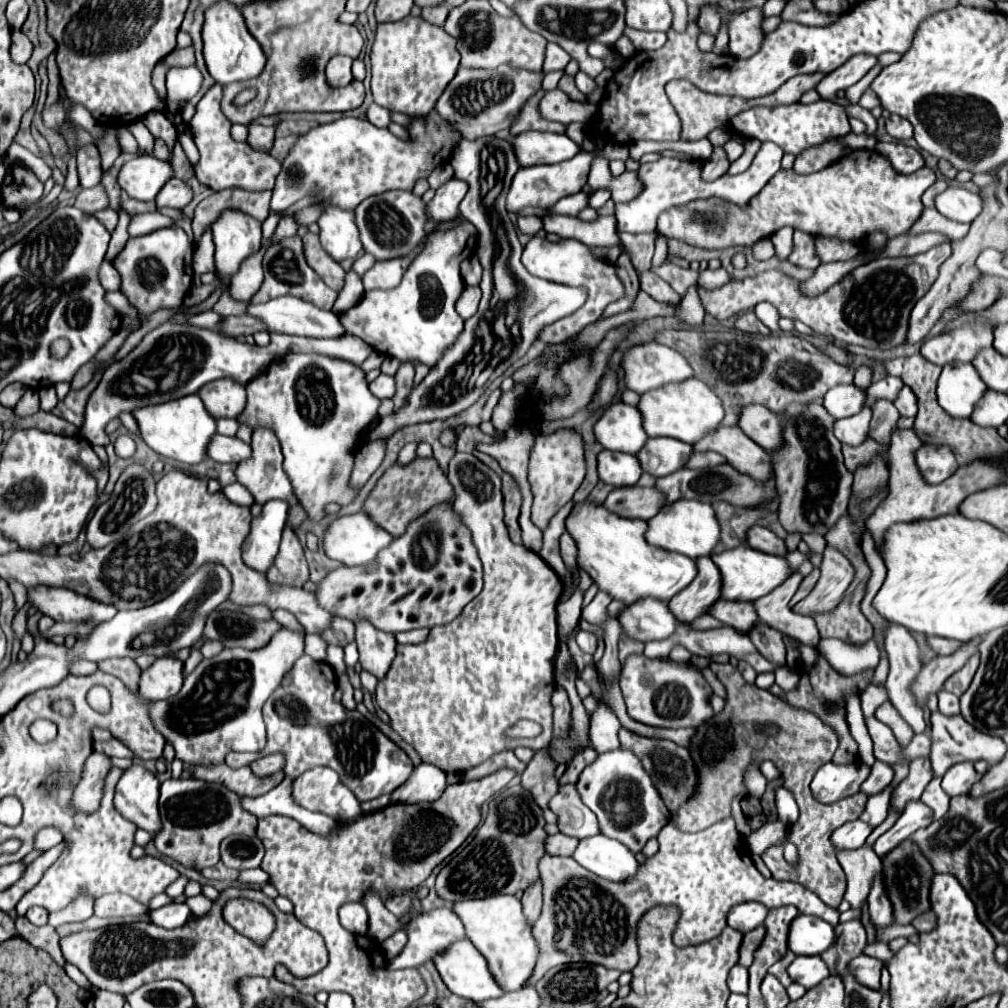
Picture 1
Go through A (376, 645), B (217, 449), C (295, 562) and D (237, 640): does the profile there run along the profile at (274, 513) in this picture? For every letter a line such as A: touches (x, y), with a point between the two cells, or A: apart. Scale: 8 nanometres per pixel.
A: apart
B: apart
C: touches (278, 549)
D: apart

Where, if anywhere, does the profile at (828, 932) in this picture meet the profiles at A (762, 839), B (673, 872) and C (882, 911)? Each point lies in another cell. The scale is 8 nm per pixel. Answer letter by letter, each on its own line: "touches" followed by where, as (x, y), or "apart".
A: apart
B: touches (817, 917)
C: apart

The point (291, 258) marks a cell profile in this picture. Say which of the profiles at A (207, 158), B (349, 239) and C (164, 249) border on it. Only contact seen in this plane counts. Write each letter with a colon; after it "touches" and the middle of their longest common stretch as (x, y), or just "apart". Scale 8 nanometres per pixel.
A: apart
B: apart
C: apart

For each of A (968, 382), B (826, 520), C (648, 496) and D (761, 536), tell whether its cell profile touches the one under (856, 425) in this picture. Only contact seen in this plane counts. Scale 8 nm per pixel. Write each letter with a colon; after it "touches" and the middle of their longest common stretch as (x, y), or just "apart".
A: apart
B: touches (834, 434)
C: apart
D: apart

